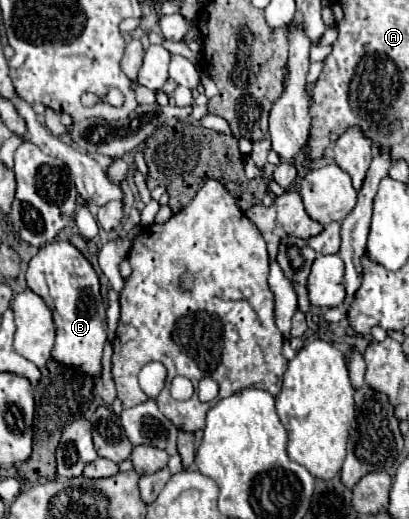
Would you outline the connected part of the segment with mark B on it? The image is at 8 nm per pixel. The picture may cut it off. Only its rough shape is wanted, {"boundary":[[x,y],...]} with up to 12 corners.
{"boundary":[[67,239],[29,261],[57,327],[51,355],[101,375],[99,277]]}

